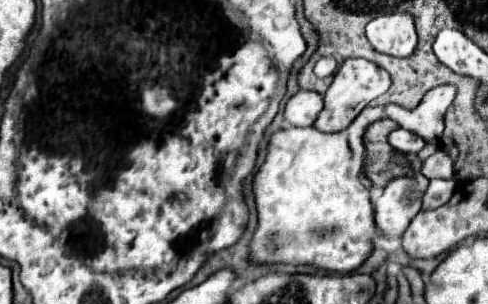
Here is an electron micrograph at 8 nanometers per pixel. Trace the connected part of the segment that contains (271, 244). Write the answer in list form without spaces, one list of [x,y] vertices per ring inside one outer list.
[[[366,106],[362,114],[342,132],[324,134],[308,128],[282,128],[272,134],[268,142],[268,154],[258,172],[252,178],[254,204],[258,212],[258,224],[254,228],[252,240],[248,244],[248,260],[252,264],[294,264],[294,266],[314,266],[318,270],[346,274],[356,270],[372,252],[374,238],[378,230],[374,226],[374,212],[370,206],[370,190],[360,184],[364,146],[362,134],[372,122],[390,116],[402,114],[400,106]]]

